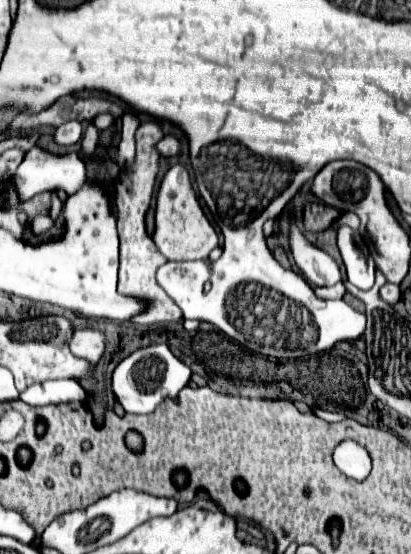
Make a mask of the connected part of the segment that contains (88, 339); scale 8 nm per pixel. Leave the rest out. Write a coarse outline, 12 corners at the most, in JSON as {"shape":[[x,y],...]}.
{"shape":[[74,330],[70,350],[96,364],[104,354],[104,334]]}

